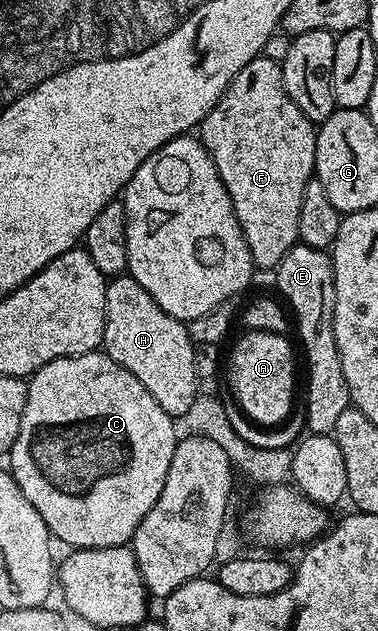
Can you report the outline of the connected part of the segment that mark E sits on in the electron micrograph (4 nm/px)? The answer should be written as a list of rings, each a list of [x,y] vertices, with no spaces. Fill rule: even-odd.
[[[299,242],[278,262],[276,274],[277,294],[292,312],[296,331],[298,327],[298,335],[302,338],[302,351],[306,354],[305,430],[312,435],[328,435],[333,432],[340,413],[351,406],[348,381],[344,381],[334,336],[334,261],[326,251]]]

